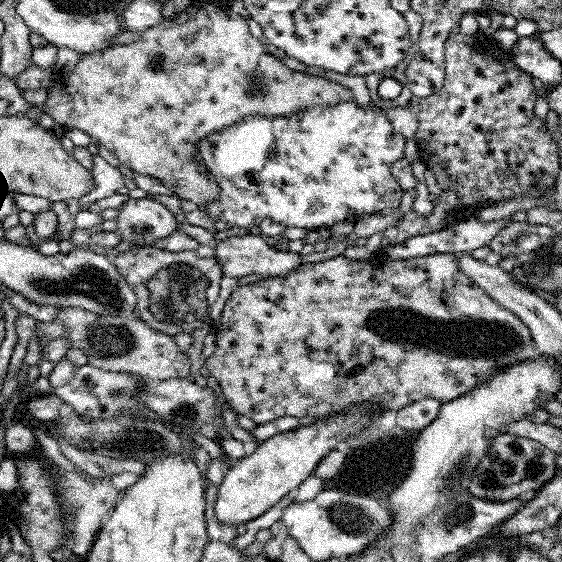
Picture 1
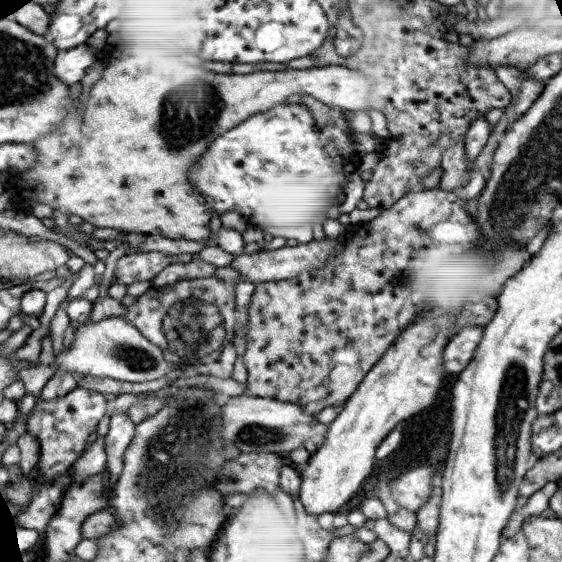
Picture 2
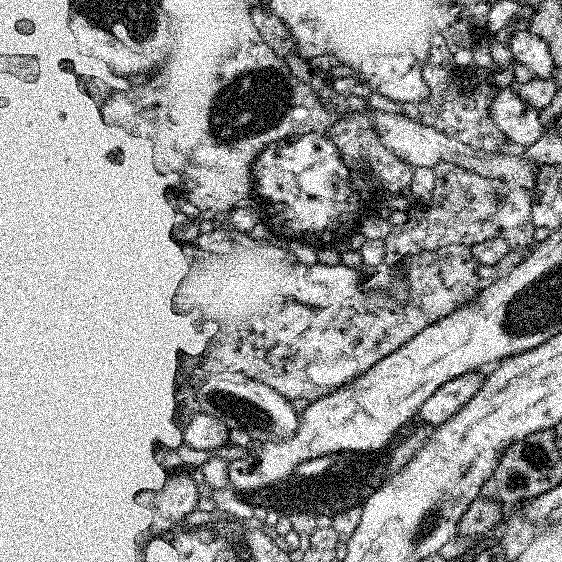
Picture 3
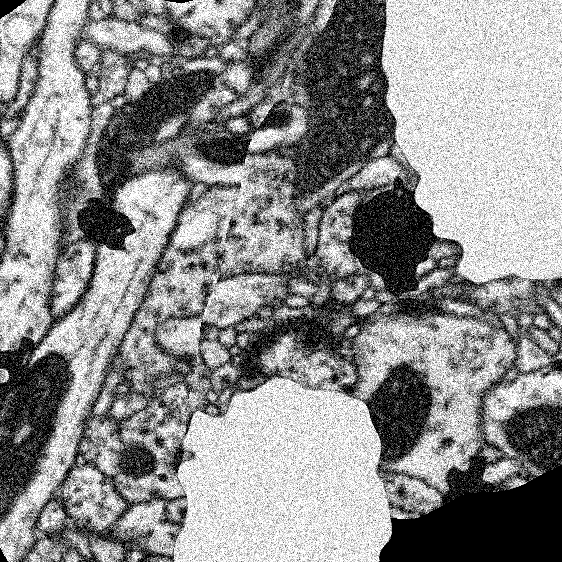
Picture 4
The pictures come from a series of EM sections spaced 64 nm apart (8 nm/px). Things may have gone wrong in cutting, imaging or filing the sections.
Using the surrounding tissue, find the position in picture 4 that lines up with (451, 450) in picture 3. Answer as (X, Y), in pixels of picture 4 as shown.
(50, 222)

